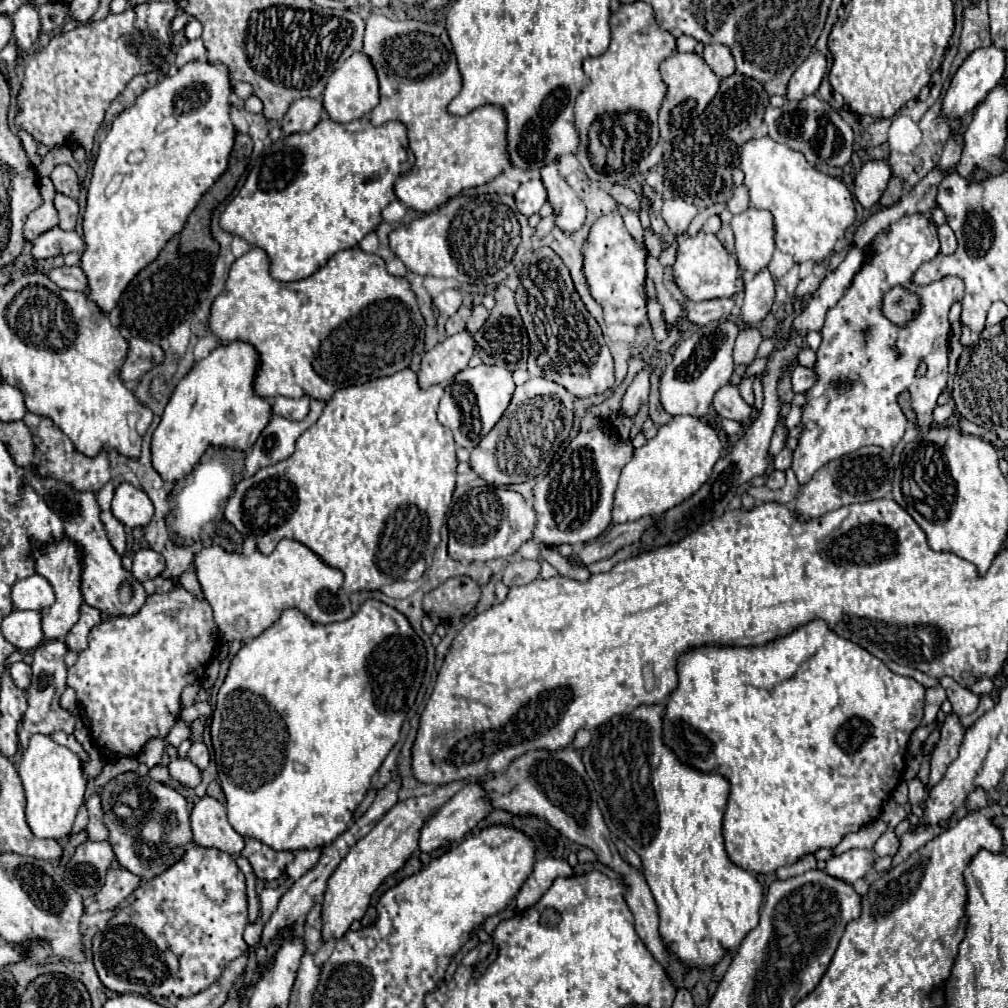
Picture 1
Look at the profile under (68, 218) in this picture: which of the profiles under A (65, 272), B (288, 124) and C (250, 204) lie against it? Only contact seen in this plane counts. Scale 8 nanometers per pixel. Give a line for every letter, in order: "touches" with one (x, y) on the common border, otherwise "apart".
A: apart
B: apart
C: apart

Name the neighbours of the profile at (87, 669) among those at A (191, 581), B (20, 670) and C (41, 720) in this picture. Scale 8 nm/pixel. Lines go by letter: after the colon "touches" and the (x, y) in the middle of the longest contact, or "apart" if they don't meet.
A: touches (191, 593)
B: apart
C: touches (66, 676)

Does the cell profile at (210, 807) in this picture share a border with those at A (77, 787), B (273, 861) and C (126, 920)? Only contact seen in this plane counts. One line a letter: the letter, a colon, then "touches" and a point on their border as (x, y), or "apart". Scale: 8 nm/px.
A: apart
B: touches (243, 846)
C: touches (214, 847)

